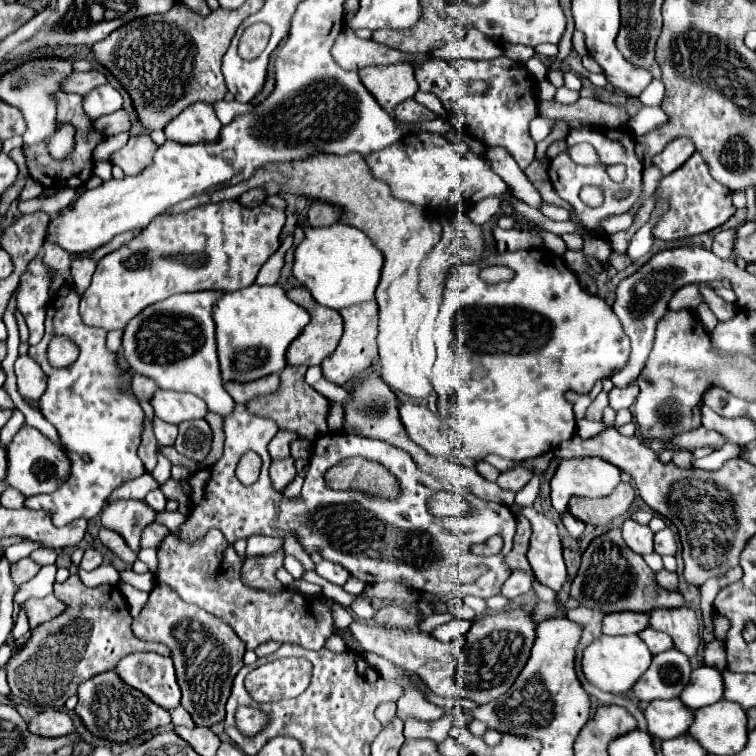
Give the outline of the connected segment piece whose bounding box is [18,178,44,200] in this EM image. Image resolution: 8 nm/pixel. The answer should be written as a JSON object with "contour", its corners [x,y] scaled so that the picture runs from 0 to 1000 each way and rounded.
{"contour":[[[37,235],[37,241],[34,241],[32,251],[26,254],[26,262],[24,262],[24,265],[40,265],[40,262],[50,262],[56,251],[58,251],[58,249],[53,249],[53,243],[48,243],[42,235]]]}

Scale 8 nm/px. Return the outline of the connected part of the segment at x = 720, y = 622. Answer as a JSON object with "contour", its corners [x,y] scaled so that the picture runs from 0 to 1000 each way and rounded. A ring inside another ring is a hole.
{"contour":[[[950,812],[950,815],[947,815],[947,820],[944,820],[944,839],[947,839],[947,847],[958,849],[963,831],[966,831],[966,823],[963,823],[963,820],[958,820],[958,817]]]}

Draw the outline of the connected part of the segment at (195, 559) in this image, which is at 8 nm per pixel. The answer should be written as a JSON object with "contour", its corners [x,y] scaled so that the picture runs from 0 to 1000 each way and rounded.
{"contour":[[[206,677],[206,690],[225,698],[225,709],[209,722],[212,759],[206,767],[225,772],[241,794],[299,820],[325,849],[328,860],[336,860],[341,852],[354,847],[389,849],[405,860],[423,860],[429,854],[429,847],[439,839],[439,812],[421,788],[397,783],[373,783],[362,788],[325,778],[317,770],[320,741],[299,717],[296,706],[291,701],[278,701],[262,720],[243,720],[230,709],[243,688],[246,683],[235,677]]]}

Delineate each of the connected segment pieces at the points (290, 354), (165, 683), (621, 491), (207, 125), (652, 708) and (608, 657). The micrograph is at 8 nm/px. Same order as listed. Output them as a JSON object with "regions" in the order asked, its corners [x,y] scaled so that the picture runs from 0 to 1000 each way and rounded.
{"regions":[[[[402,378],[386,381],[381,386],[381,394],[386,399],[392,399],[394,405],[405,407],[405,413],[410,413],[410,429],[399,437],[399,444],[394,444],[384,455],[384,460],[378,466],[378,481],[381,484],[415,484],[415,481],[423,481],[431,471],[437,471],[444,463],[444,458],[450,452],[450,444],[452,444],[452,418],[444,410],[439,410],[439,407],[423,405]]],[[[175,862],[153,878],[153,889],[161,902],[193,918],[204,931],[220,939],[238,931],[238,907],[228,870],[204,862]]],[[[820,638],[817,646],[807,656],[799,656],[799,659],[757,656],[751,675],[757,683],[770,688],[772,693],[804,696],[807,688],[812,688],[833,675],[833,640]]],[[[259,135],[238,148],[230,159],[225,159],[217,169],[222,185],[241,190],[259,190],[267,185],[288,185],[294,164],[286,156],[280,138]]],[[[862,926],[852,939],[857,971],[873,979],[886,979],[910,968],[915,942],[897,926]]],[[[833,839],[833,841],[794,841],[772,860],[770,889],[783,907],[788,907],[799,915],[825,918],[857,886],[860,873],[862,873],[860,860],[854,857],[854,852],[841,839]]]]}

